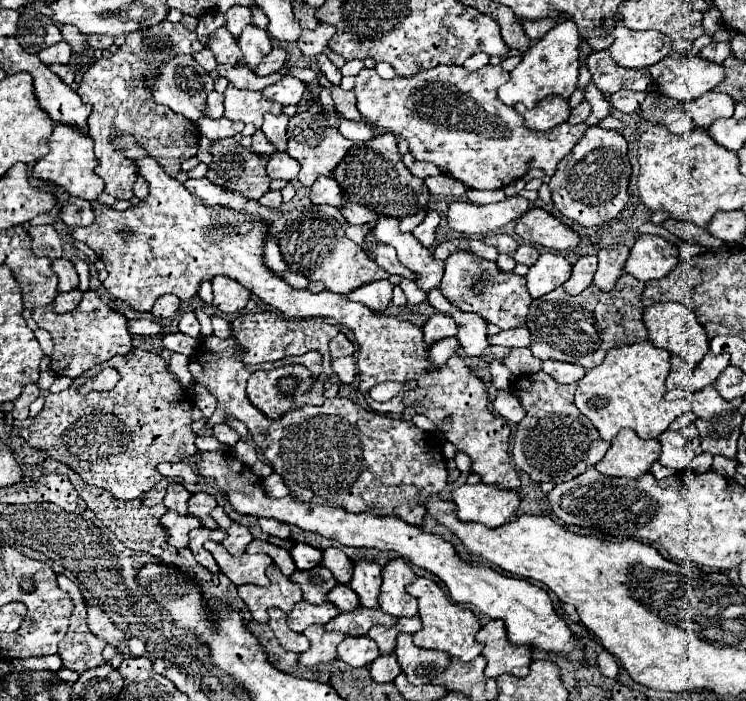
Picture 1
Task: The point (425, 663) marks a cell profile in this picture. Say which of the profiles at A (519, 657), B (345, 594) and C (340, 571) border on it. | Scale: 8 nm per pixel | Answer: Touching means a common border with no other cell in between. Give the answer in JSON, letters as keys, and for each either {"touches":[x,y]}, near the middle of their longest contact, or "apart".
{"A":"apart","B":"apart","C":"apart"}

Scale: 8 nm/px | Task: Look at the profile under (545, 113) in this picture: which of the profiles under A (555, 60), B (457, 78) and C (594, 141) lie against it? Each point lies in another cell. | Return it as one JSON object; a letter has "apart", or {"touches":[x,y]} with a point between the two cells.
{"A":{"touches":[540,100]},"B":{"touches":[530,128]},"C":"apart"}

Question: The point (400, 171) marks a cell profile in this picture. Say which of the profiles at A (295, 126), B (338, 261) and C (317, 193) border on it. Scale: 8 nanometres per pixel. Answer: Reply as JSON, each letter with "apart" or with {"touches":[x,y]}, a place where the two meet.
{"A":{"touches":[341,159]},"B":"apart","C":{"touches":[339,186]}}

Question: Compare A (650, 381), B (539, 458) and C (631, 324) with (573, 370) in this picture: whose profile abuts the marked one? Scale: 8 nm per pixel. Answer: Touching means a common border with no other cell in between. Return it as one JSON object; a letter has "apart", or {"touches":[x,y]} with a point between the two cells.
{"A":{"touches":[581,377]},"B":{"touches":[557,379]},"C":{"touches":[567,362]}}

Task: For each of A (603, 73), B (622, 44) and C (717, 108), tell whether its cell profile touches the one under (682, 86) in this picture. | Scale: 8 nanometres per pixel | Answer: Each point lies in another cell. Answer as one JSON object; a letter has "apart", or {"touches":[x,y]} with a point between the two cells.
{"A":{"touches":[651,77]},"B":{"touches":[660,60]},"C":{"touches":[699,97]}}

